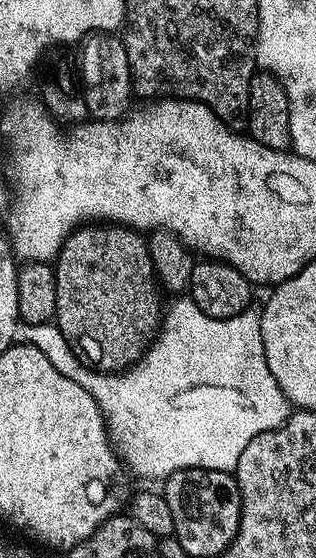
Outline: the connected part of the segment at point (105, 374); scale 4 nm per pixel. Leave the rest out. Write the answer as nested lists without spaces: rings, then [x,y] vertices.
[[[175,300],[178,301],[167,312],[165,309],[160,327],[146,351],[125,370],[95,370],[87,366],[58,329],[57,323],[22,324],[20,328],[25,343],[40,349],[64,378],[72,378],[94,400],[101,412],[109,443],[116,449],[121,463],[126,463],[136,475],[158,482],[165,481],[167,476],[181,468],[233,473],[240,462],[240,454],[244,454],[244,446],[248,446],[252,438],[276,430],[292,411],[290,401],[280,386],[276,386],[276,378],[272,378],[272,370],[268,370],[257,311],[247,310],[236,318],[217,320],[208,318],[194,300]]]

